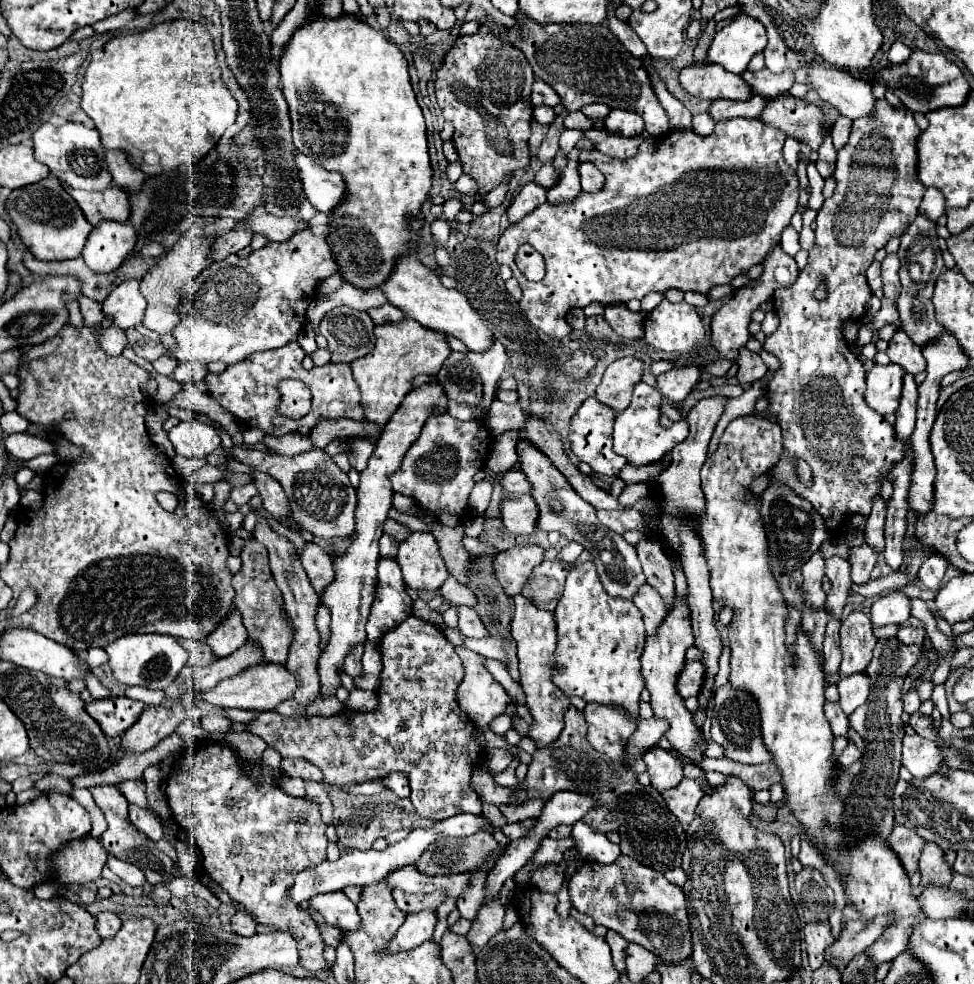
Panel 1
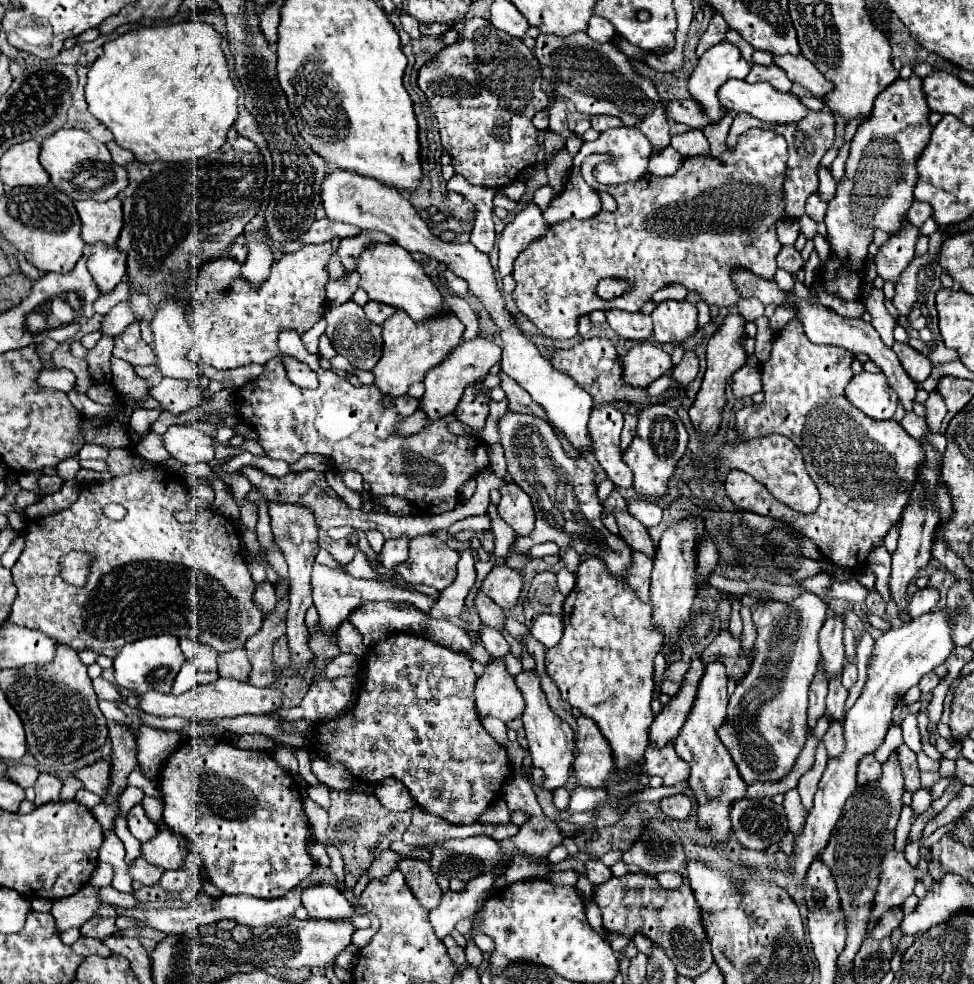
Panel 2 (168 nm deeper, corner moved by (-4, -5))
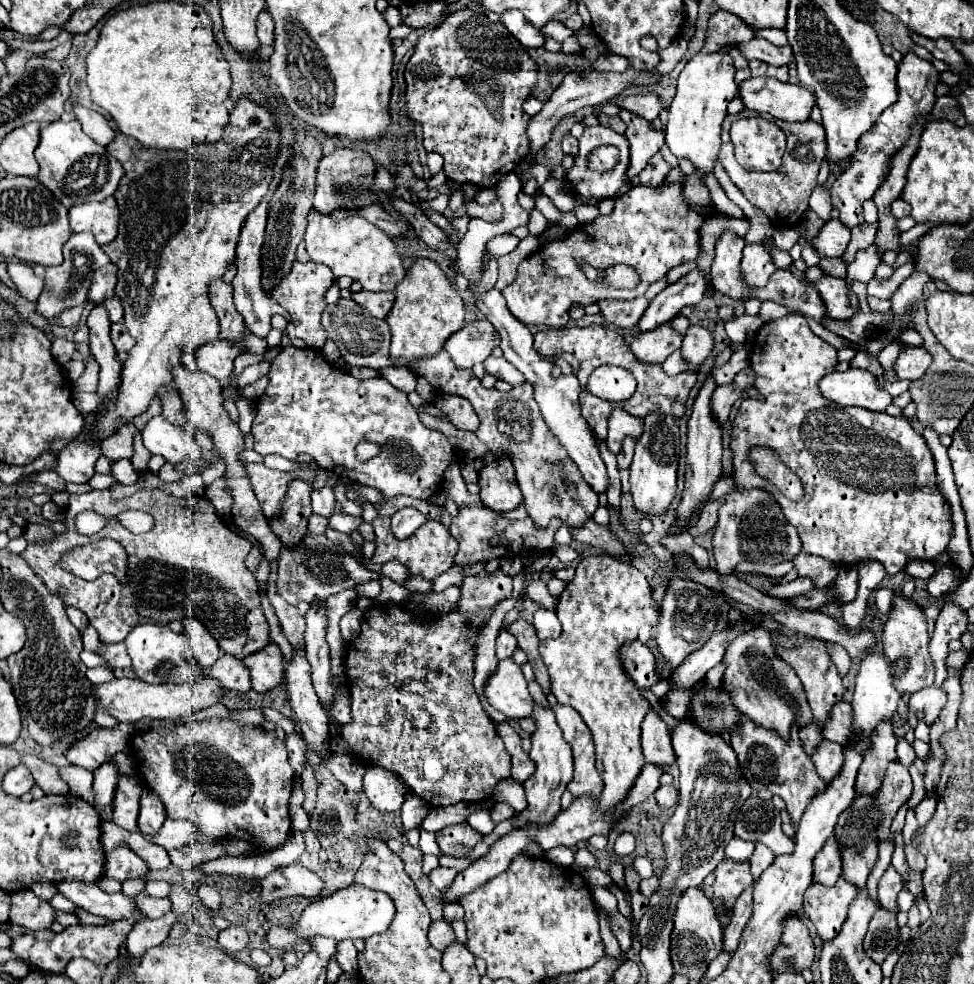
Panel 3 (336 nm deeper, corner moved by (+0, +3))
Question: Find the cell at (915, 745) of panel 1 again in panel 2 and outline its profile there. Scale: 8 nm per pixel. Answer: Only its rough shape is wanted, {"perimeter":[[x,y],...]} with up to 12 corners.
{"perimeter":[[898,746],[906,790],[920,788],[916,754]]}

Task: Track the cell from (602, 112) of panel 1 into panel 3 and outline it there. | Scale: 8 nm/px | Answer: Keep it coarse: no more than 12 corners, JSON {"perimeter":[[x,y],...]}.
{"perimeter":[[600,114],[600,124],[626,132],[626,126],[620,116]]}

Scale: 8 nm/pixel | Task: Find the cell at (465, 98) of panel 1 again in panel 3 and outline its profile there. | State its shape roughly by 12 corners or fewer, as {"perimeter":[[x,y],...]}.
{"perimeter":[[472,8],[418,36],[406,114],[448,180],[528,154],[530,54]]}

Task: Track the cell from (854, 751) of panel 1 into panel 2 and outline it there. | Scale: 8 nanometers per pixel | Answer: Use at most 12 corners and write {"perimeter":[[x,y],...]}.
{"perimeter":[[866,754],[858,764],[858,784],[880,776],[880,762]]}

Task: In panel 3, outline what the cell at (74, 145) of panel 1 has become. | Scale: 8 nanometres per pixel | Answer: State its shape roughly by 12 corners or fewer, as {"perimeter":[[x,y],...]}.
{"perimeter":[[78,120],[44,126],[36,178],[66,208],[102,202],[120,162]]}

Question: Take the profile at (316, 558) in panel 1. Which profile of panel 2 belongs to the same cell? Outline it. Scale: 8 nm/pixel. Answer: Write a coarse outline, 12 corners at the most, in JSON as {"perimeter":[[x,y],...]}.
{"perimeter":[[314,564],[312,596],[322,630],[340,626],[368,600],[408,602],[434,600],[376,580]]}

